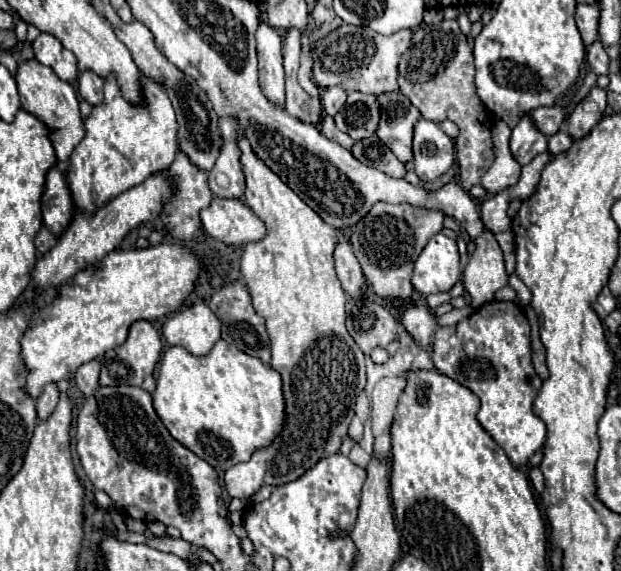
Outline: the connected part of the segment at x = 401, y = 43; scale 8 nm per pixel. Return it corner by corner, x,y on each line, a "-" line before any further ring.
342,25
324,39
312,41
312,77
320,89
342,87
344,91
360,91
370,95
382,95
398,91
398,61
410,47
412,31
398,31
390,37
378,35
368,27

